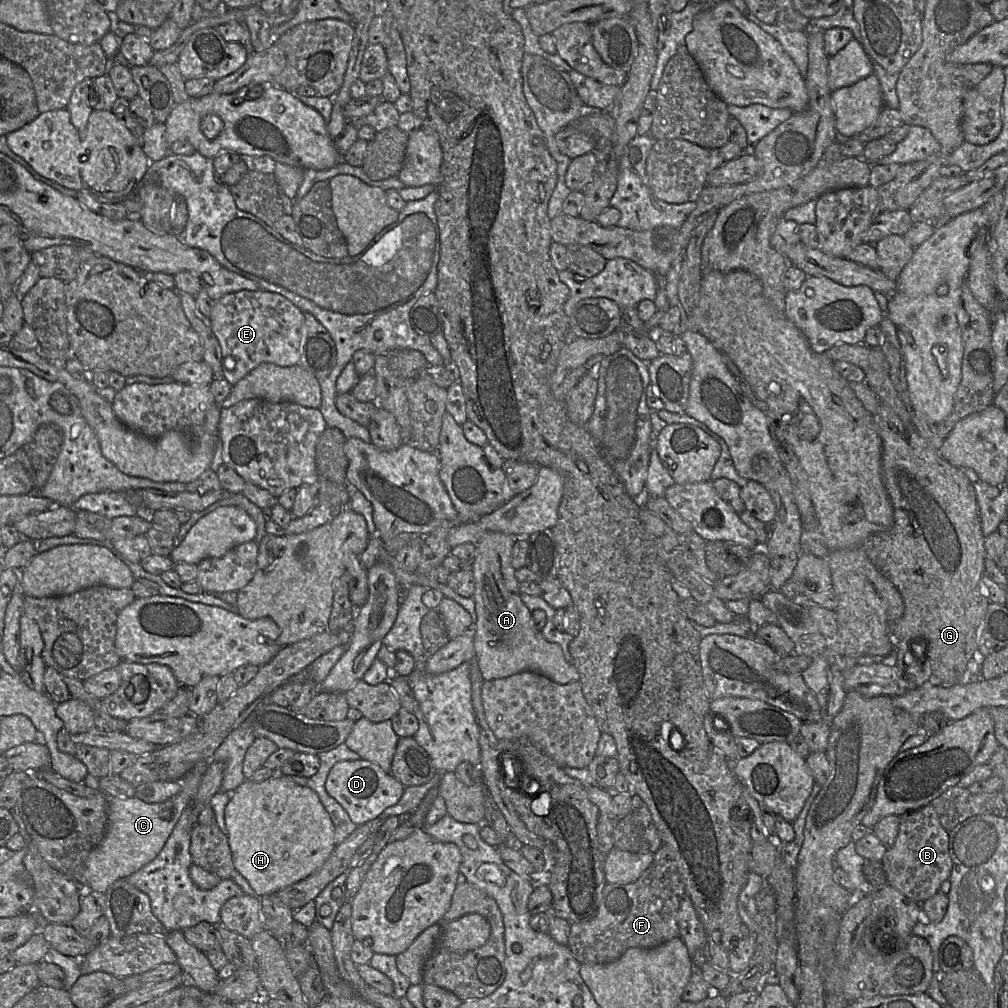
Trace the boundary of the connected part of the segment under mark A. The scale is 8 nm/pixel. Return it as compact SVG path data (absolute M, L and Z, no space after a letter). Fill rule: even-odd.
M488 531L476 543L472 564L477 615L474 646L482 676L488 681L529 671L542 674L560 685L578 682L580 674L576 667L566 661L559 644L544 638L534 624L531 611L520 598L522 593L511 564L516 539L517 536Z

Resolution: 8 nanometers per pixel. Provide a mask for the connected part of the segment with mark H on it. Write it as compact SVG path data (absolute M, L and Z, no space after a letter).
M290 776L271 777L262 782L246 779L233 791L224 814L233 864L259 898L276 894L280 889L310 876L322 867L336 846L334 825L318 794L298 785Z

